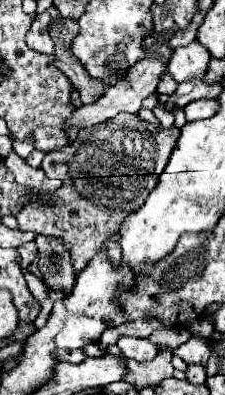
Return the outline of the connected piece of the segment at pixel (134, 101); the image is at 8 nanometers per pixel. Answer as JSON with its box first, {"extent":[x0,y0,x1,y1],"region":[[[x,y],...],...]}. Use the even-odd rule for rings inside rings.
{"extent":[65,40,173,144],"region":[[[157,40],[155,52],[153,52],[153,54],[155,54],[155,58],[143,58],[143,60],[139,60],[133,68],[129,68],[127,76],[125,76],[123,80],[119,80],[117,84],[109,86],[109,88],[105,90],[105,94],[103,94],[103,96],[101,96],[95,104],[79,106],[77,110],[73,110],[73,114],[71,114],[71,116],[67,118],[67,122],[65,122],[65,136],[67,136],[67,144],[73,144],[73,142],[75,142],[75,138],[77,138],[77,134],[79,134],[83,128],[89,128],[89,126],[101,124],[101,122],[105,122],[105,120],[109,120],[109,118],[115,118],[115,116],[117,116],[117,114],[121,114],[121,112],[131,112],[131,114],[139,112],[141,102],[143,102],[149,94],[153,94],[153,92],[157,90],[159,78],[161,78],[163,70],[167,68],[167,60],[169,60],[171,52],[173,52],[173,50],[167,46],[167,42]]]}

